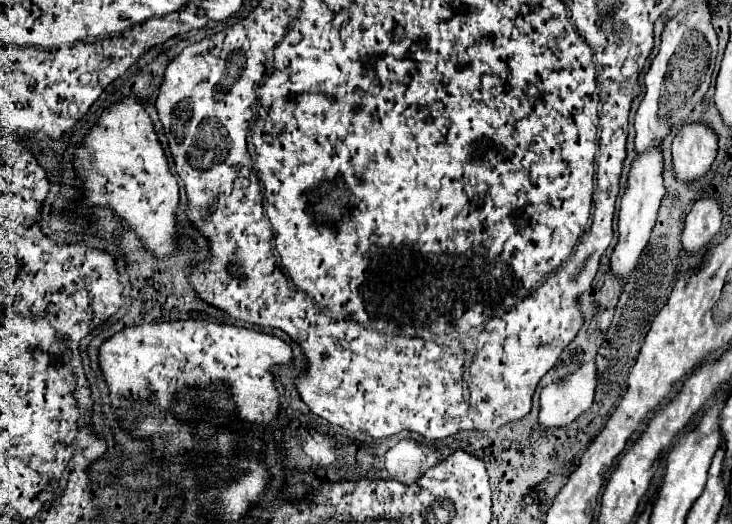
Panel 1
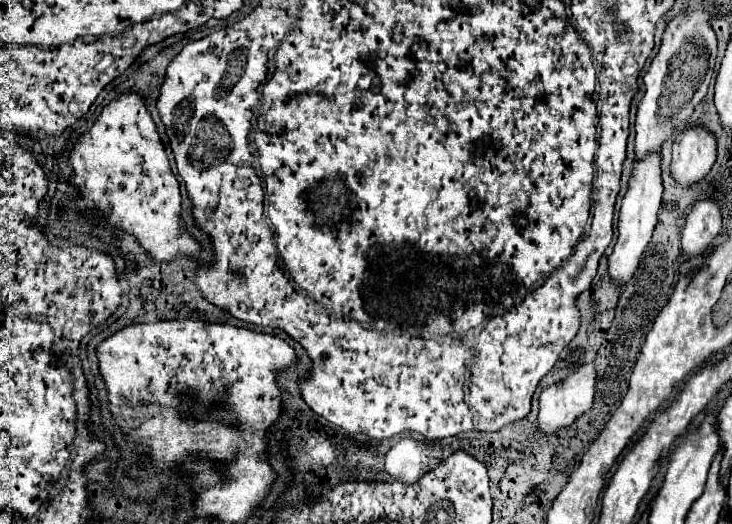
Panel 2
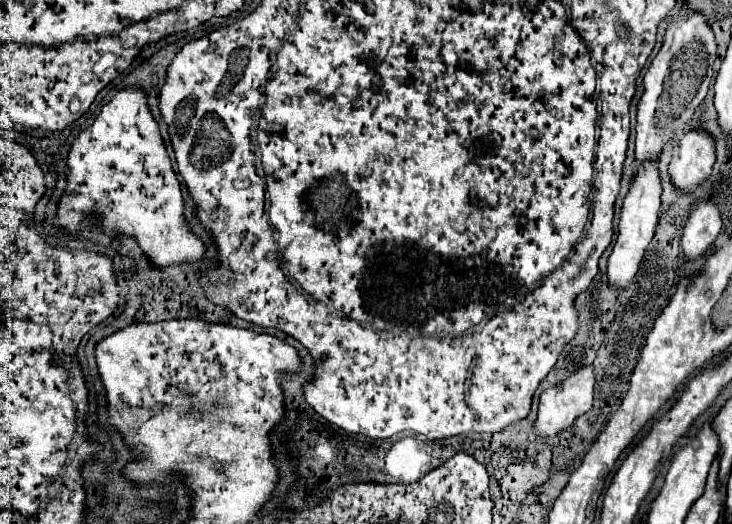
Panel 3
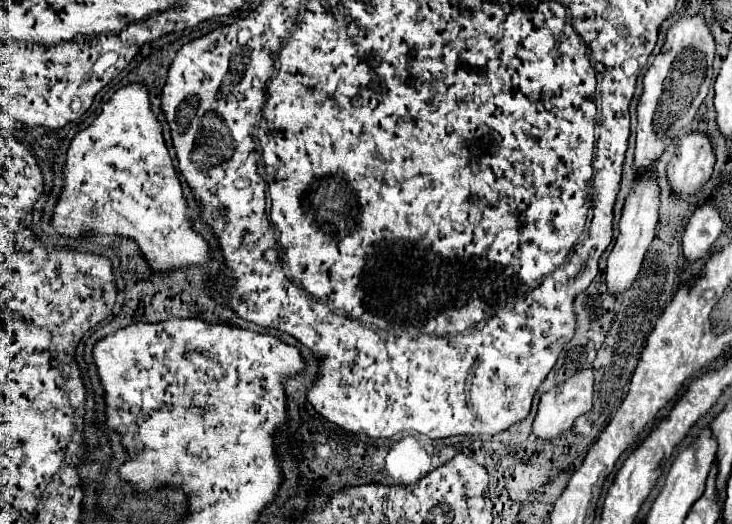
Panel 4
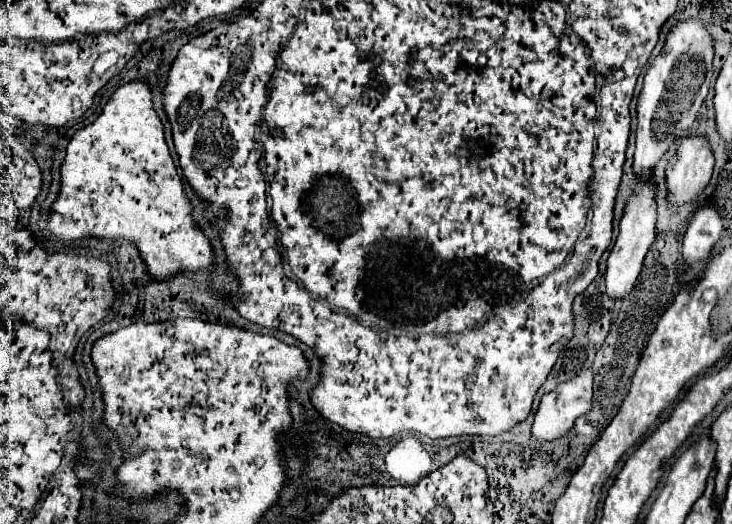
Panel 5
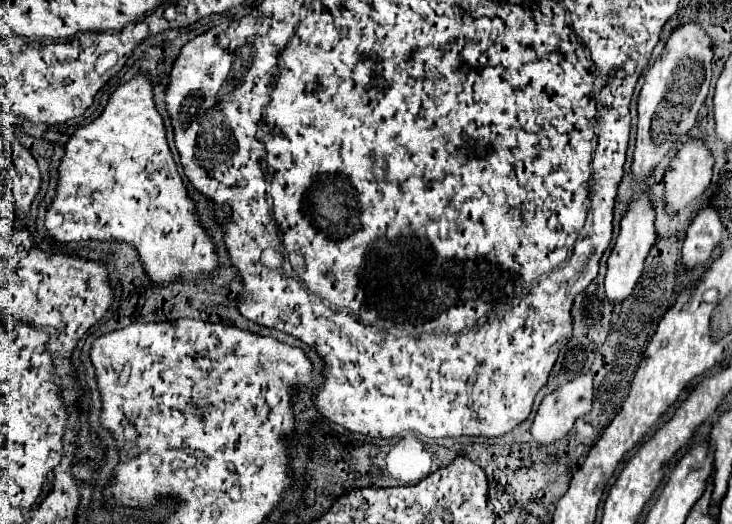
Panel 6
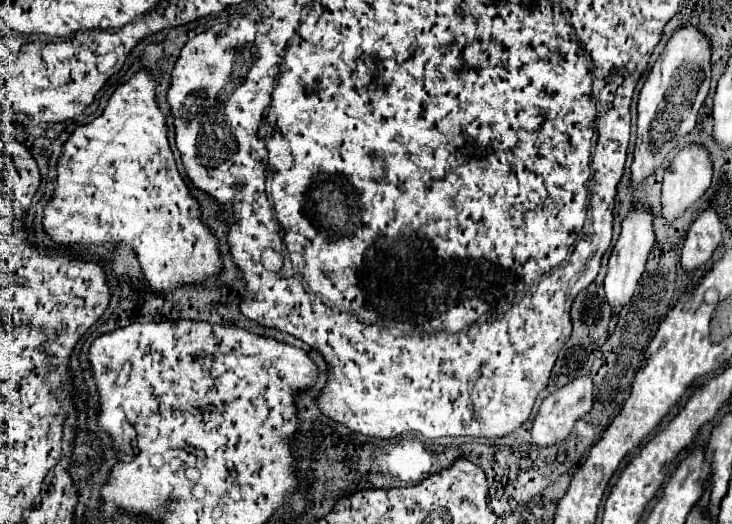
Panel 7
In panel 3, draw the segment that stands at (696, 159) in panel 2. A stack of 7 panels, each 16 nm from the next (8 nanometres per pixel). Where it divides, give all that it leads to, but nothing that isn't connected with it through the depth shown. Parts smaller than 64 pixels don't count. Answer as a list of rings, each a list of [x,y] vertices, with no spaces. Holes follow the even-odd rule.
[[[690,130],[674,144],[674,154],[668,166],[670,182],[682,194],[692,194],[702,186],[716,162],[714,142],[706,132]]]

